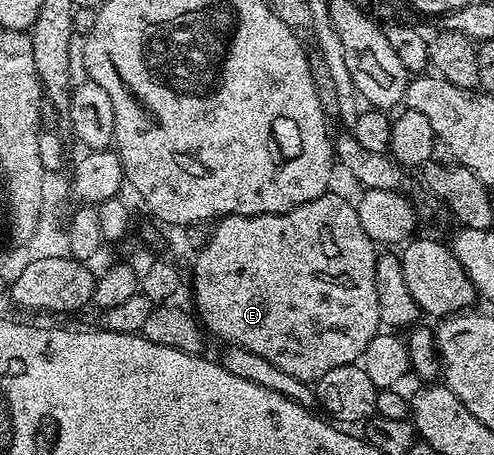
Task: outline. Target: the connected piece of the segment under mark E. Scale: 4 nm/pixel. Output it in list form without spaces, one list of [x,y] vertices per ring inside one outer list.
[[[336,192],[319,196],[291,212],[282,214],[232,214],[220,219],[212,227],[207,244],[202,250],[196,251],[197,259],[193,262],[193,302],[197,305],[196,317],[208,333],[210,330],[215,337],[222,338],[222,343],[242,346],[244,350],[255,352],[255,356],[263,356],[263,360],[275,364],[275,368],[287,372],[287,376],[295,376],[310,384],[316,383],[317,379],[323,376],[323,372],[331,372],[331,368],[354,365],[362,357],[372,338],[382,329],[379,296],[375,292],[375,264],[378,253],[378,247],[367,236],[367,232],[363,232],[363,224],[359,224],[356,205],[352,201],[340,198]]]

